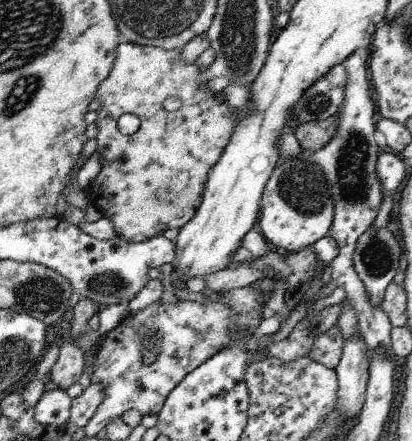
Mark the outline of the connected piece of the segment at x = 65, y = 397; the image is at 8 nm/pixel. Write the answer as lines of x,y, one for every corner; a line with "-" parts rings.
47,388
34,407
35,421
43,425
65,425
69,419
72,398
66,390

